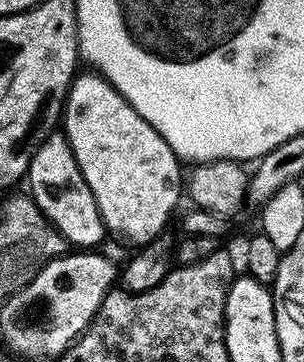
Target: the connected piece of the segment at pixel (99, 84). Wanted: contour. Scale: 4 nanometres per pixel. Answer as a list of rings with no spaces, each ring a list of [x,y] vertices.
[[[87,73],[91,75],[76,74],[75,80],[71,83],[71,88],[67,94],[67,102],[63,108],[63,117],[61,120],[62,134],[67,136],[69,145],[73,149],[73,157],[77,157],[77,165],[81,165],[81,177],[85,177],[85,185],[89,185],[89,189],[93,189],[93,197],[97,201],[97,209],[103,218],[103,226],[108,232],[111,231],[115,235],[120,235],[123,239],[128,239],[134,245],[146,245],[158,239],[160,235],[168,230],[167,222],[171,219],[171,214],[175,211],[175,206],[179,203],[179,182],[184,182],[185,175],[179,172],[181,160],[179,156],[173,153],[173,149],[169,149],[169,145],[161,137],[161,133],[157,133],[157,129],[153,129],[153,125],[149,125],[149,121],[145,121],[145,117],[141,117],[141,113],[137,113],[137,109],[133,109],[133,105],[129,105],[129,101],[125,101],[125,97],[121,97],[121,93],[117,93],[117,89],[113,89],[113,85],[108,79],[103,78],[98,73]]]

